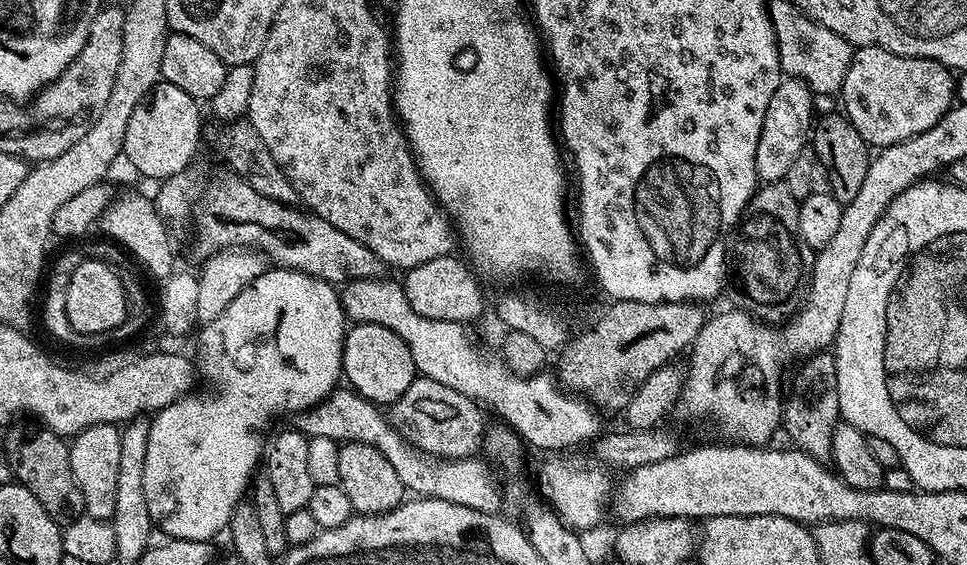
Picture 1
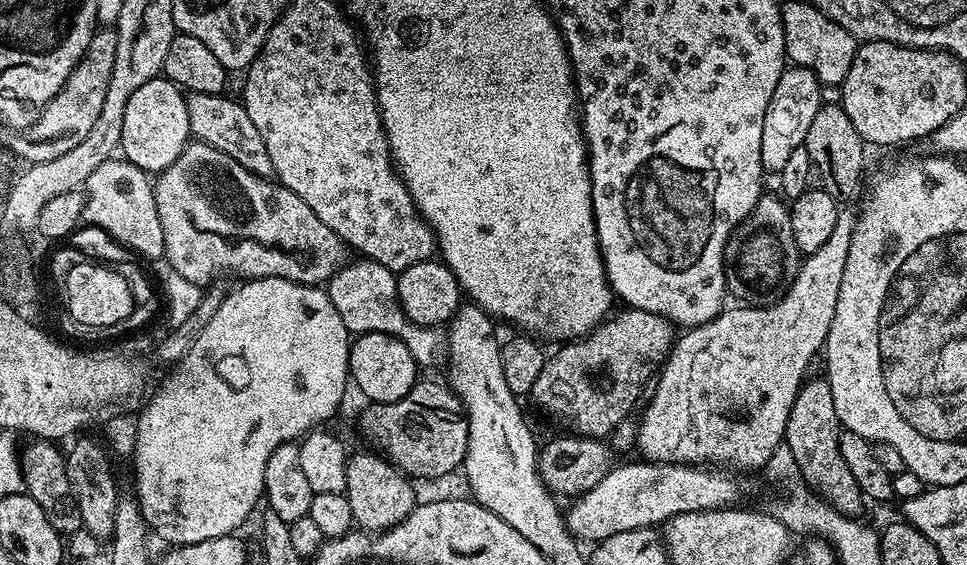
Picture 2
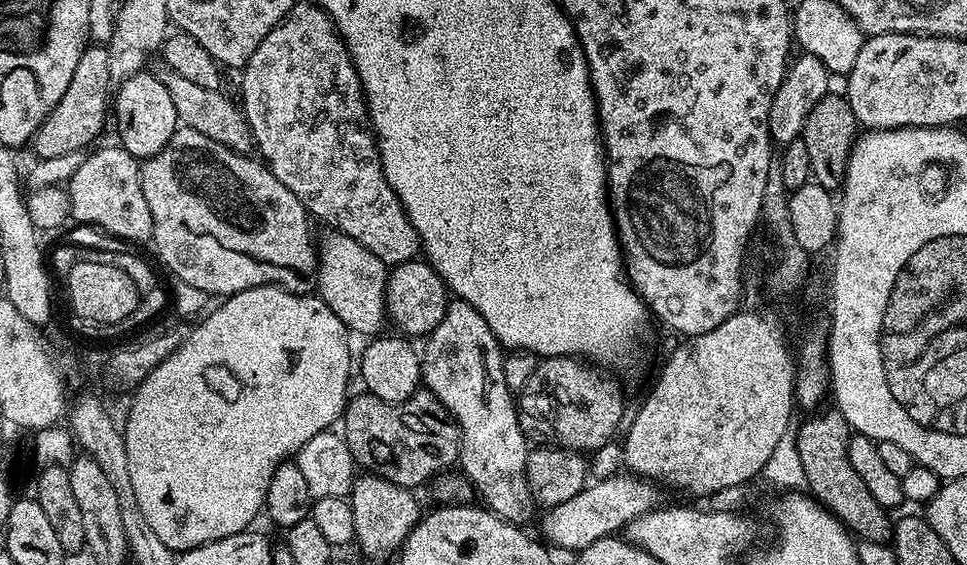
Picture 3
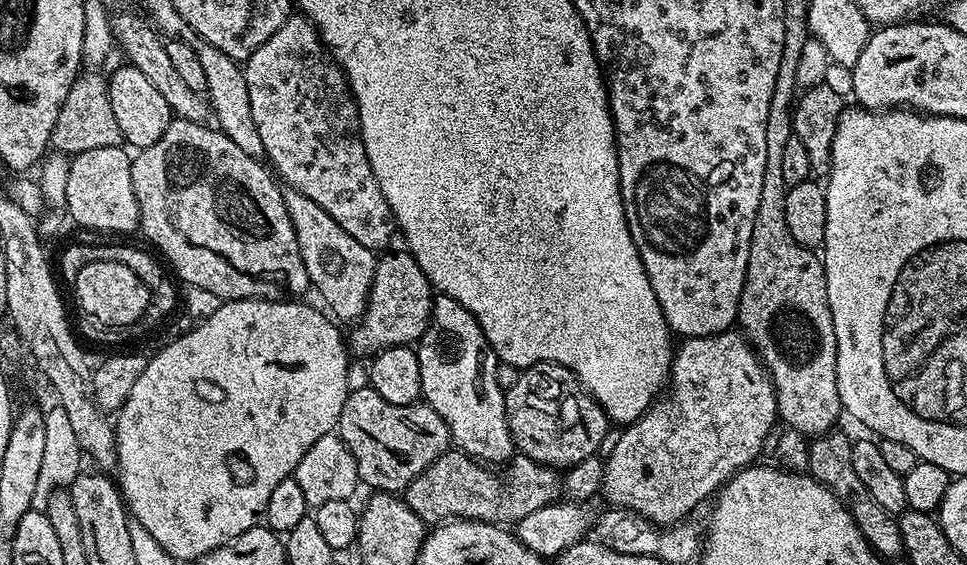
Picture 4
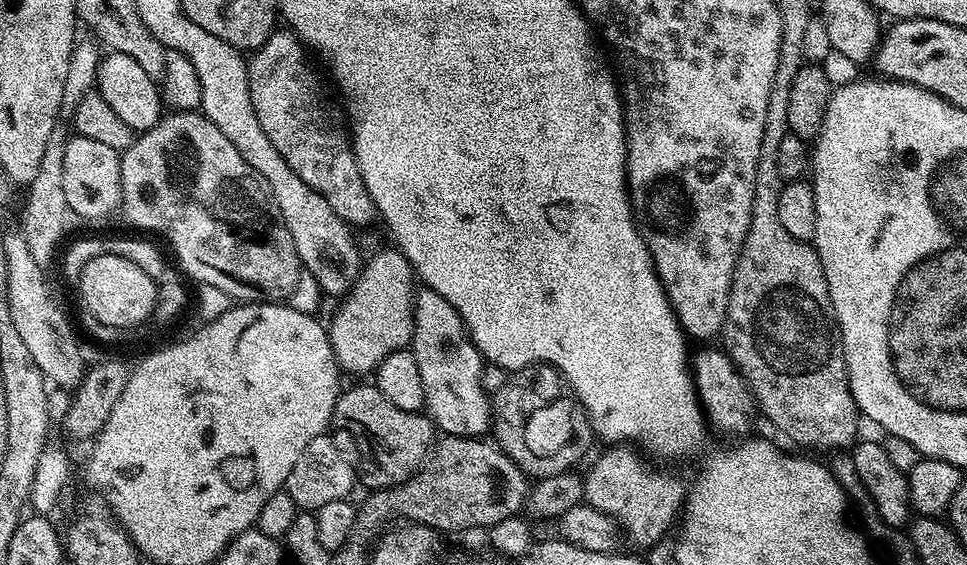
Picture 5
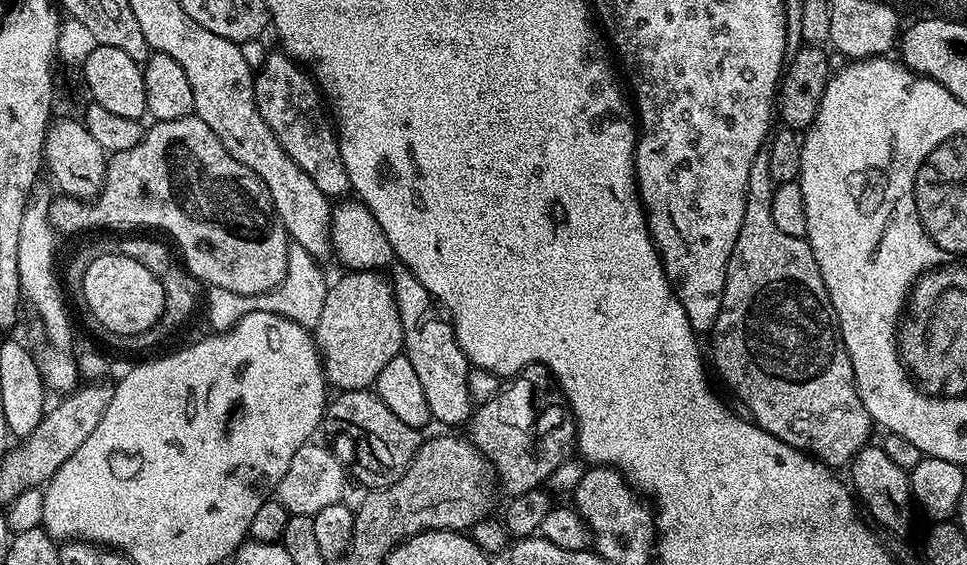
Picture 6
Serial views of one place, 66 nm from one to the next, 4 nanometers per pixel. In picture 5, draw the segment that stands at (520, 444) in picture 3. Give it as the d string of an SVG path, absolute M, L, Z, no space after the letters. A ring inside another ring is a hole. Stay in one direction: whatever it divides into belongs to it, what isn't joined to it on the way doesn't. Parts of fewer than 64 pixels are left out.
M421 287L414 297L414 330L410 350L418 362L418 374L422 374L424 387L424 408L431 416L437 429L444 436L475 436L483 437L492 423L492 402L490 393L484 389L480 379L486 363L483 356L468 336L468 328L454 306L442 298L433 288Z

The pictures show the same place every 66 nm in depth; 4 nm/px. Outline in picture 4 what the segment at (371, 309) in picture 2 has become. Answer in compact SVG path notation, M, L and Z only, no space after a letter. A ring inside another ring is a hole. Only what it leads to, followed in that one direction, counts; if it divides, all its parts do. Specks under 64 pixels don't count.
M291 190L284 192L286 210L294 222L294 230L298 234L298 246L302 260L306 266L308 283L322 299L328 303L327 311L337 321L355 322L364 314L368 306L368 295L374 278L374 270L378 259L371 248L362 246L358 238L350 238L318 202L306 198L306 194Z

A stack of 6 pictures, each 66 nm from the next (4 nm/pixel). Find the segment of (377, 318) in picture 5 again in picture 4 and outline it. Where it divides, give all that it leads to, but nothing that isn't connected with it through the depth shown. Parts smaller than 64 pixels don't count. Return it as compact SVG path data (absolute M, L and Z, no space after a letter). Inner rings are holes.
M389 251L389 256L381 255L376 262L374 278L368 295L368 306L363 316L355 321L350 336L353 349L367 354L375 354L382 348L398 348L415 345L424 336L424 331L432 323L432 283L422 274L422 266L412 257L411 252Z

